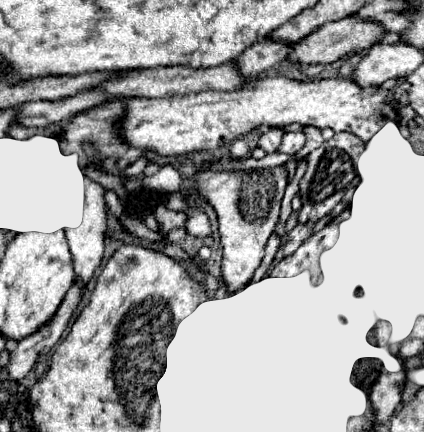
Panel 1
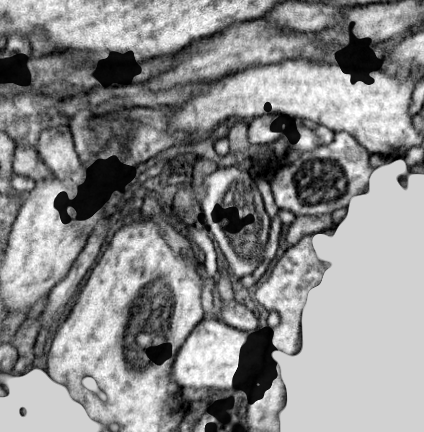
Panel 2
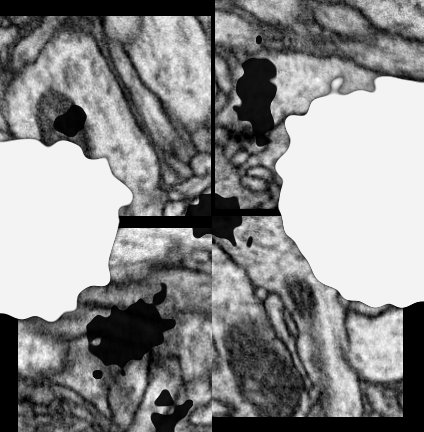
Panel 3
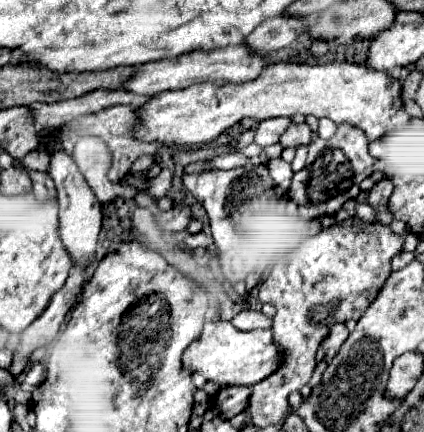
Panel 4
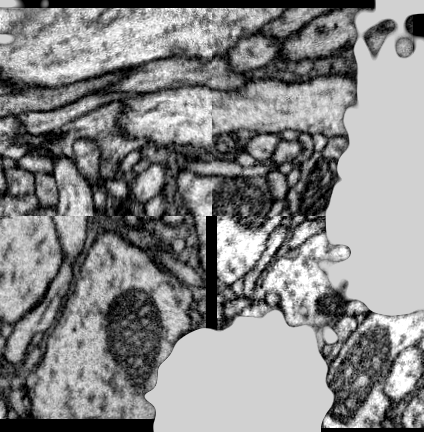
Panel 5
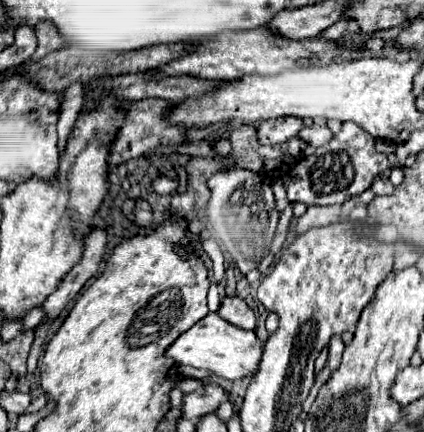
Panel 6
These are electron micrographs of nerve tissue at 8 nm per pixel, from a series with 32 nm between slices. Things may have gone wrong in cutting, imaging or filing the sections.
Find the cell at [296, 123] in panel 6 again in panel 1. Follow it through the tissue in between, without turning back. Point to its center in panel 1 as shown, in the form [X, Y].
[271, 141]

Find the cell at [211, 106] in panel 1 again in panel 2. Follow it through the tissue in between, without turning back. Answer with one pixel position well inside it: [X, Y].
[374, 108]

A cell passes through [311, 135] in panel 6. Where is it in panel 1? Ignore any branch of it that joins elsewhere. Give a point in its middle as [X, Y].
[294, 142]

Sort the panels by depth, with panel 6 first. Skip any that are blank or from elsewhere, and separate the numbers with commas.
6, 2, 3, 4, 5, 1

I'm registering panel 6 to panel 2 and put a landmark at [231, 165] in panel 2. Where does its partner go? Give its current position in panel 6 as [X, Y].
[236, 165]

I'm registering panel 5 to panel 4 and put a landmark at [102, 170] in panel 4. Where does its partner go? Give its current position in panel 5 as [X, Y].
[97, 166]

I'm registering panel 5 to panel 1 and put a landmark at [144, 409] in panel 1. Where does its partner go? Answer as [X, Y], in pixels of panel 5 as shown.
[147, 378]

